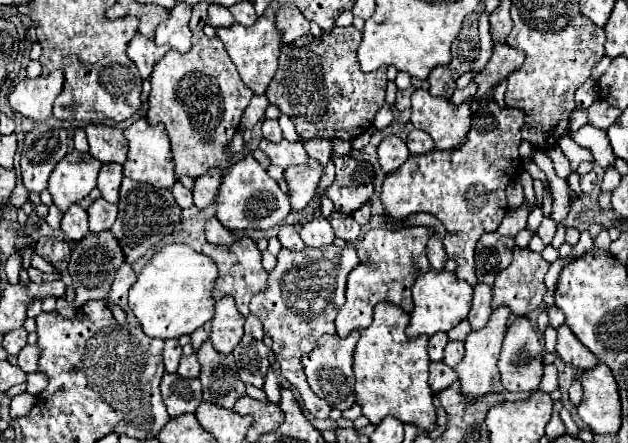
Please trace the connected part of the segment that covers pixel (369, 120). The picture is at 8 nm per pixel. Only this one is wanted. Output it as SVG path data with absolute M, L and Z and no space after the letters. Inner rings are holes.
M333 26L321 38L305 34L293 44L281 46L279 68L265 96L295 122L303 138L321 136L351 142L373 124L377 110L385 106L385 70L361 72L355 54L359 42L361 32L357 28Z

